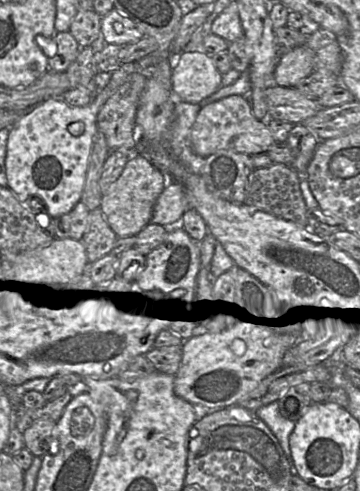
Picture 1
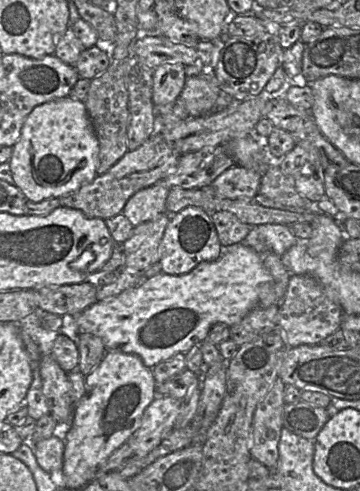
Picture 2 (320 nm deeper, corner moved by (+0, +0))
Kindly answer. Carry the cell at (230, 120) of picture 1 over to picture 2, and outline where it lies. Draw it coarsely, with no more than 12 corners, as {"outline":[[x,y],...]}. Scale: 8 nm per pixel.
{"outline":[[158,129],[60,206],[107,219],[179,160]]}

